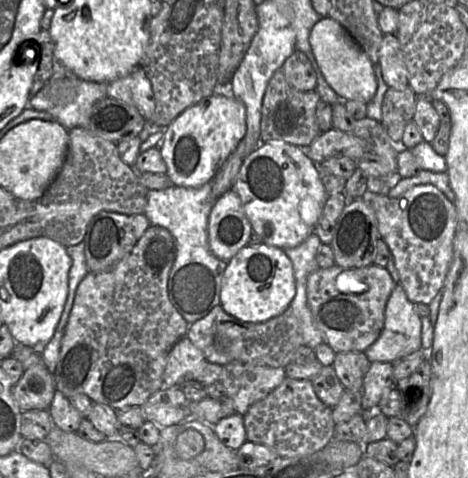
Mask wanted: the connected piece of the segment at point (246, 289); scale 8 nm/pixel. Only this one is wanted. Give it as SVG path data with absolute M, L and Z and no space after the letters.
M262 242L261 244L255 247L245 246L241 248L239 252L227 262L223 274L221 290L220 290L220 305L227 314L234 316L235 318L243 322L265 322L283 313L290 306L295 296L295 293L296 293L295 278L294 278L293 266L290 259L287 257L284 250L275 246L267 245Z

